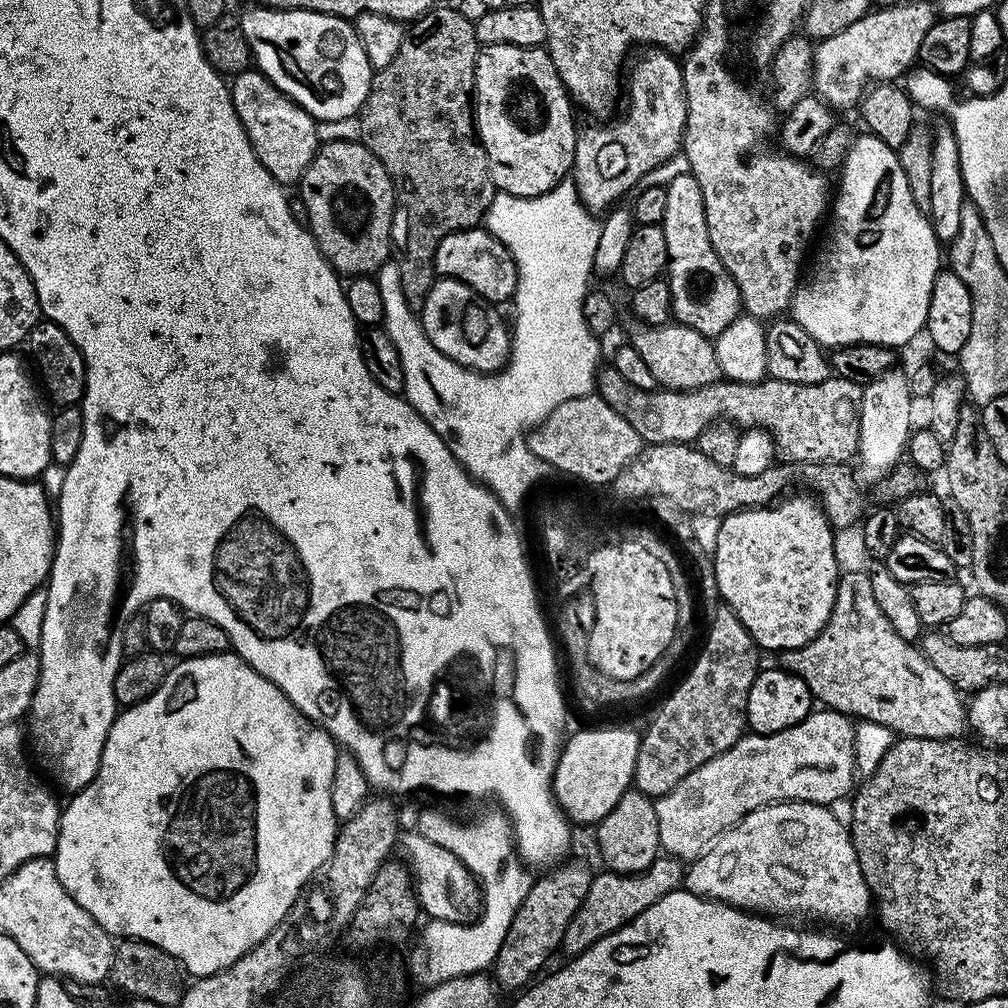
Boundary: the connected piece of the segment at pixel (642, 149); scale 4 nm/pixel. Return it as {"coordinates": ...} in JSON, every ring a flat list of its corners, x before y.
{"coordinates":[[655,46,641,52,644,53,632,64,632,77,629,80,627,77,626,80,628,109,625,110,624,117,621,120,613,119,611,122,601,123,604,124,601,128,581,127,576,137,576,157,572,163,570,176,575,183,580,201,596,214,611,209,619,201,616,200,619,196,626,195,628,191,631,193,643,181,646,173,681,151,684,143,686,86,681,61,673,53,665,52]]}

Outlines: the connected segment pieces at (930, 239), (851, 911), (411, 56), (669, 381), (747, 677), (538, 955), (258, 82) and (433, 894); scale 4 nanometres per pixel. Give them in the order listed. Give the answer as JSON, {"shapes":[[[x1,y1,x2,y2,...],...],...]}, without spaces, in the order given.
{"shapes":[[[871,134,857,135,852,145,848,147,848,153,844,156,844,162,839,169,840,189,835,189,834,199,830,204,831,215,836,215,832,220,832,229,828,232,828,249,816,260,812,268,812,277,801,283,792,295,792,307,790,309,791,319,796,321,810,338,814,338,825,349,844,348,848,344,881,344,893,350,900,350,903,344,908,344,916,335,925,331,928,322,928,311,930,310,930,290,934,286,934,278,942,268,942,244,937,240,932,222,925,213,914,206,914,198,910,194,910,186,906,182,906,174,902,174,902,166,897,149,886,146,882,138]],[[781,800,778,804,767,804,746,814,734,827,716,837,712,846,698,859,687,865,683,887,696,896,720,900,768,918,797,916,800,922,815,922,820,926,837,924,840,928,858,923,873,907,872,891,866,886,849,825,845,821,843,824,832,811,823,804]],[[433,7,431,12,424,13,419,20,411,25,410,31,405,35,402,46,398,49,398,55,390,66,379,69,373,75,372,85,368,91,368,97,363,106,360,107,358,117,360,120,360,143,364,144,386,166,386,174,390,174,392,184,396,188,396,206,398,209,398,263,400,265,400,285,404,301,414,310,423,306,424,299,436,283,436,267,434,266,434,250,438,250,438,242,446,238,446,234,454,234,463,228,479,225,487,217,488,207,494,202,498,191,496,184,492,181,490,162,480,137,476,134,476,122,474,119,474,96,476,86,476,59,480,57,482,45,476,41,476,25,473,21,463,16,459,7,440,8]],[[669,322,666,324,640,324,632,332,630,343,634,350,638,350,638,355,645,360,646,366,650,369,650,374,654,374,657,385,670,390,694,390,702,386,717,384,722,379,716,349,713,341,704,336,698,330,694,330,685,324]],[[721,606,711,613,712,625,704,636,704,645,692,664,692,669,684,676,684,681,665,698,656,712,656,717,648,724,648,729,643,729,640,738,640,749,634,766,632,782,635,791,650,797,664,796,690,770,698,770,702,762,710,762,710,758,718,758,730,746,734,746,745,735,748,715,746,702,750,698,750,686,754,686,754,678,762,671,760,664,761,649,757,648,754,638,742,626,738,614,734,614,727,606]],[[565,859,559,866,545,871,533,879,530,894,526,894,522,906,518,906,518,914,514,914,514,922,510,922,510,930,506,930,506,938,496,955,494,983,497,989,504,991,505,988,506,991,512,992,511,994,519,993,545,971,544,963,552,955,557,955,562,938,566,934,566,926,570,926,570,918,574,918,578,906,582,906,582,898,586,898,586,890,590,890,590,882,594,875,593,869,588,869,580,860,572,859]],[[245,70,239,72,237,76,231,77,230,91,234,110,246,130,246,138,250,138,250,146,254,146,254,154,258,154,258,162,270,170,274,179,285,186,295,185,306,174,310,162,316,157,316,150,320,147,321,141,316,133,317,119,311,116,298,102,294,102,270,78,266,78,259,70]],[[415,830,401,831,398,837,398,852,406,858,408,871,412,873,412,887,416,893,417,905,425,917,441,920,447,924,466,924,480,915,480,884,474,874,446,846,422,838]]]}

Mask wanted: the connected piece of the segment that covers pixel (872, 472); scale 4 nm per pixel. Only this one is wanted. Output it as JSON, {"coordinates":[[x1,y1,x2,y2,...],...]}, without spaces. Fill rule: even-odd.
{"coordinates":[[893,366,879,380,863,385,860,393,860,460,859,475,868,480,883,481,893,468,901,463,908,437,913,431,912,407,914,401,908,385,908,372]]}

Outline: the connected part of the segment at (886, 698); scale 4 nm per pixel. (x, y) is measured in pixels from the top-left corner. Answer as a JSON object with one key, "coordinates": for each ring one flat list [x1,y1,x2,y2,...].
{"coordinates":[[845,571,841,575,840,581,836,583,834,610,830,610,826,626,822,626,820,633,806,642,806,646,779,653,778,664,785,672,802,678,813,697,819,703,820,700,824,703,821,705,825,709,840,712,843,716,860,722,889,728,897,737,955,740,963,737,963,732,966,732,966,704,961,693,950,682,946,682,946,678,942,678,942,674,938,674,934,666,930,666,915,643,902,638,902,634,898,634,894,626,890,626,890,618,882,614,878,601,874,598,874,589,870,586,867,571]]}

